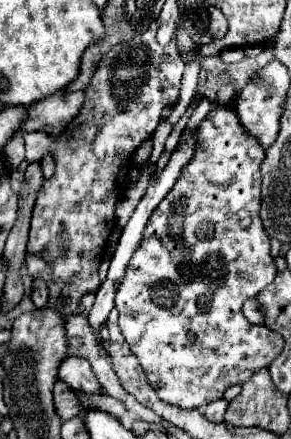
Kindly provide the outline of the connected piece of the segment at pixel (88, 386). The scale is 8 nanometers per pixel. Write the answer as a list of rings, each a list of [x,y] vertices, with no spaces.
[[[66,357],[58,369],[58,379],[68,383],[72,389],[84,393],[100,393],[100,383],[90,363],[82,357]]]

